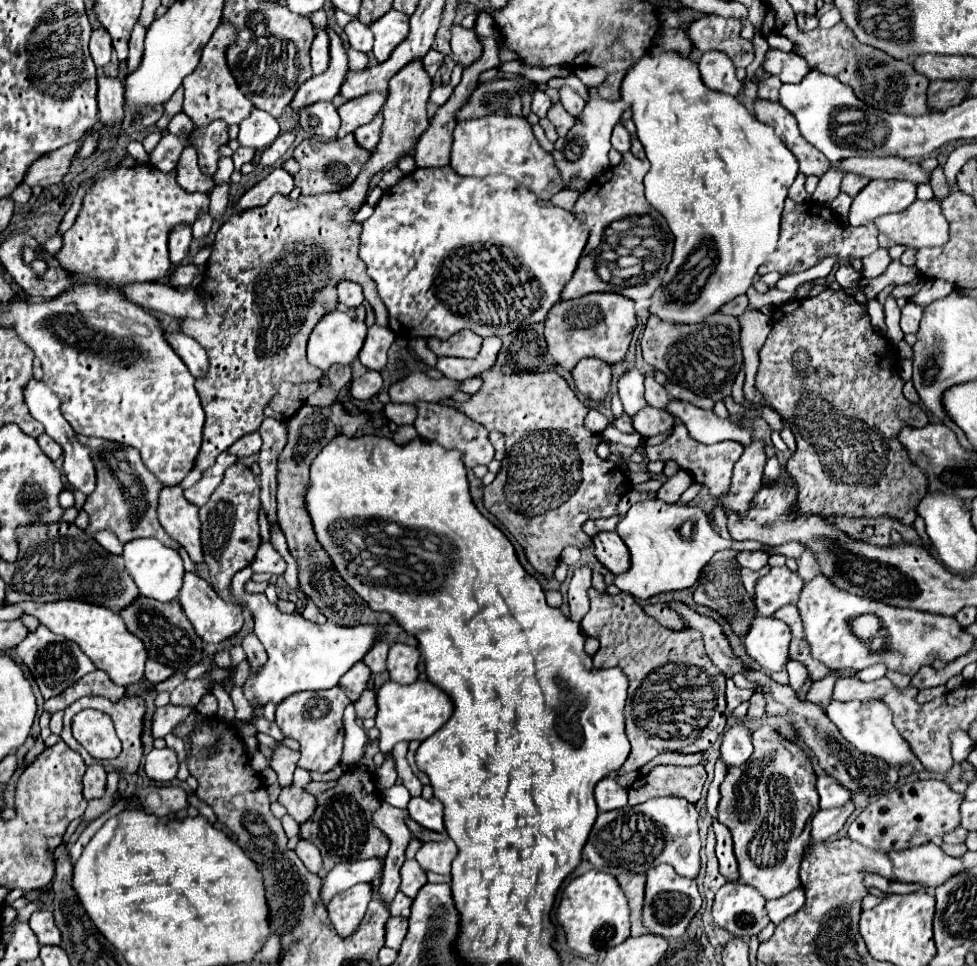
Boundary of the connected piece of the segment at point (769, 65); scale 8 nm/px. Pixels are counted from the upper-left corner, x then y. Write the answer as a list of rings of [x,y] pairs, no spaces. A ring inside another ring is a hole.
[[[770,48],[766,52],[762,68],[768,74],[778,76],[782,82],[800,82],[810,72],[808,62],[802,56],[786,54],[786,52],[776,50],[776,48]]]

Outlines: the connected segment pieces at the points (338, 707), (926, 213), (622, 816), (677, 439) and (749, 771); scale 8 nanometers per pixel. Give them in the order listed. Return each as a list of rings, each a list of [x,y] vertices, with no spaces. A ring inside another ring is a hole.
[[[336,686],[320,692],[296,692],[296,696],[288,696],[276,708],[276,724],[286,738],[294,738],[300,744],[300,760],[298,766],[316,772],[328,772],[332,766],[340,762],[344,726],[342,712],[350,704],[348,696]]]
[[[914,200],[906,210],[880,216],[874,224],[880,234],[908,248],[932,248],[948,242],[948,222],[940,204],[934,200]]]
[[[680,796],[652,798],[638,806],[624,806],[612,812],[600,812],[588,842],[582,850],[586,858],[600,868],[622,868],[644,874],[652,866],[670,864],[676,874],[696,880],[700,874],[700,836],[698,836],[698,810]]]
[[[676,422],[674,434],[670,438],[666,438],[658,446],[644,446],[644,450],[650,460],[674,460],[682,470],[692,472],[692,476],[696,476],[696,482],[708,486],[710,496],[716,502],[720,502],[722,496],[726,494],[726,488],[730,486],[732,468],[734,468],[738,456],[742,455],[744,447],[732,440],[726,440],[720,444],[700,444],[698,440],[692,440],[692,436],[688,436],[688,430],[684,428],[682,422]]]
[[[770,726],[758,728],[754,734],[754,754],[748,764],[738,768],[728,768],[728,774],[720,786],[720,806],[718,806],[718,822],[722,822],[734,838],[734,854],[738,860],[740,880],[744,884],[754,886],[762,896],[780,898],[786,892],[798,888],[798,868],[804,856],[804,848],[810,836],[810,818],[818,812],[818,792],[816,792],[816,772],[810,764],[806,752],[800,746],[780,738]]]

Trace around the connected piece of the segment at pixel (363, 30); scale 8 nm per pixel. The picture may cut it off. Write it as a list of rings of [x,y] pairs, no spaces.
[[[352,18],[352,20],[346,24],[344,32],[348,34],[350,46],[352,46],[354,50],[360,50],[360,52],[366,52],[366,54],[372,50],[372,42],[374,42],[372,32],[370,32],[370,28],[368,28],[366,24],[360,24],[358,18]]]

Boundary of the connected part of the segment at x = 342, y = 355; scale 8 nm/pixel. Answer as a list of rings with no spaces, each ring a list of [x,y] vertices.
[[[332,310],[320,318],[308,338],[308,362],[326,372],[332,364],[352,364],[367,334],[365,321]]]

